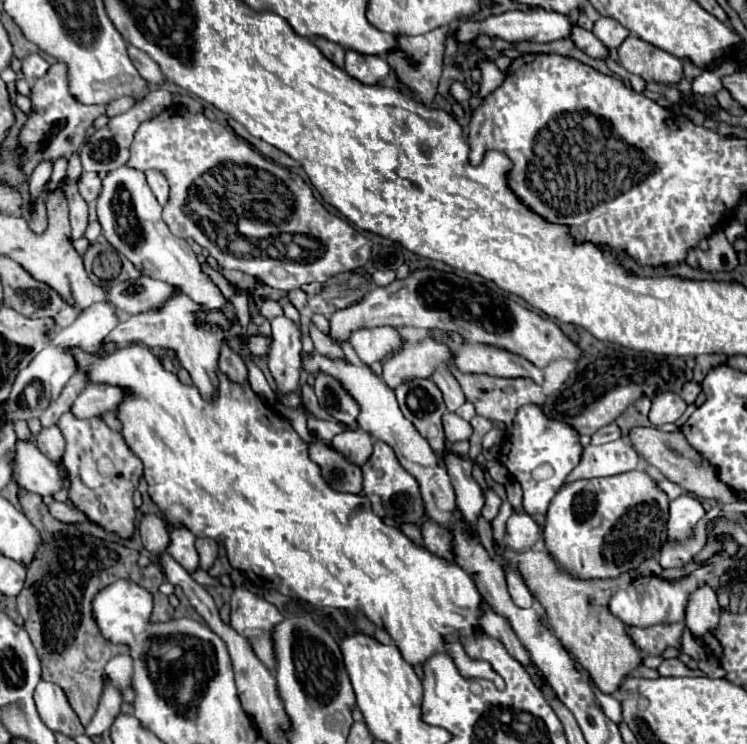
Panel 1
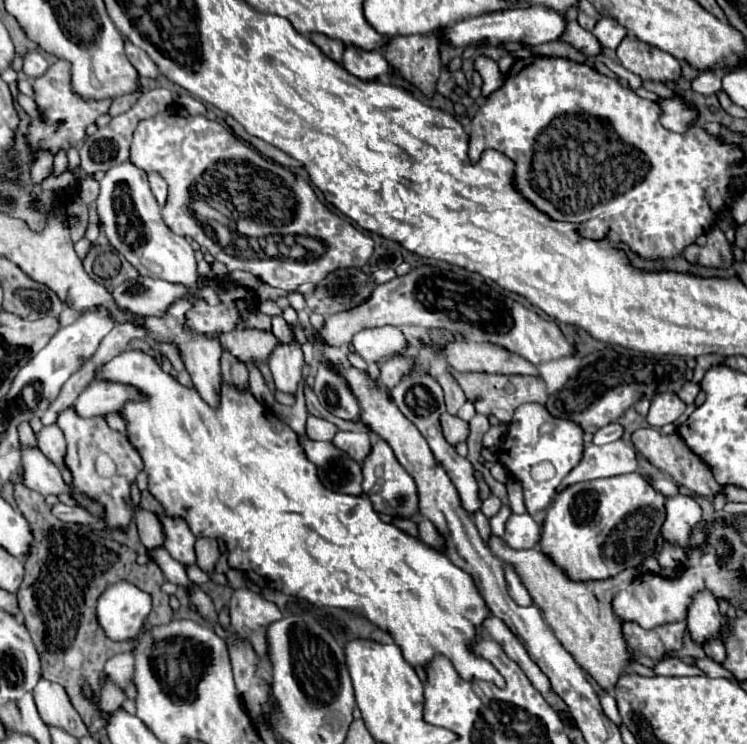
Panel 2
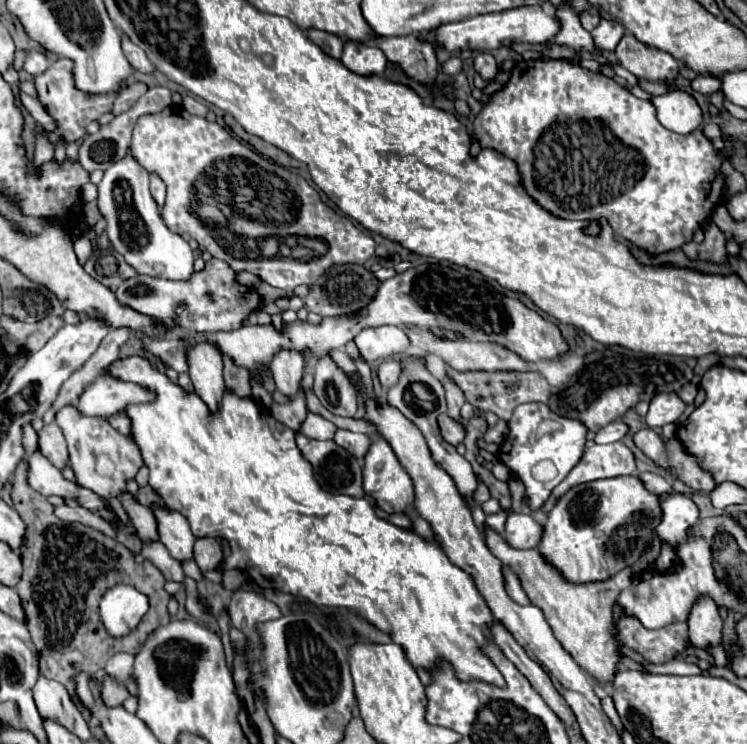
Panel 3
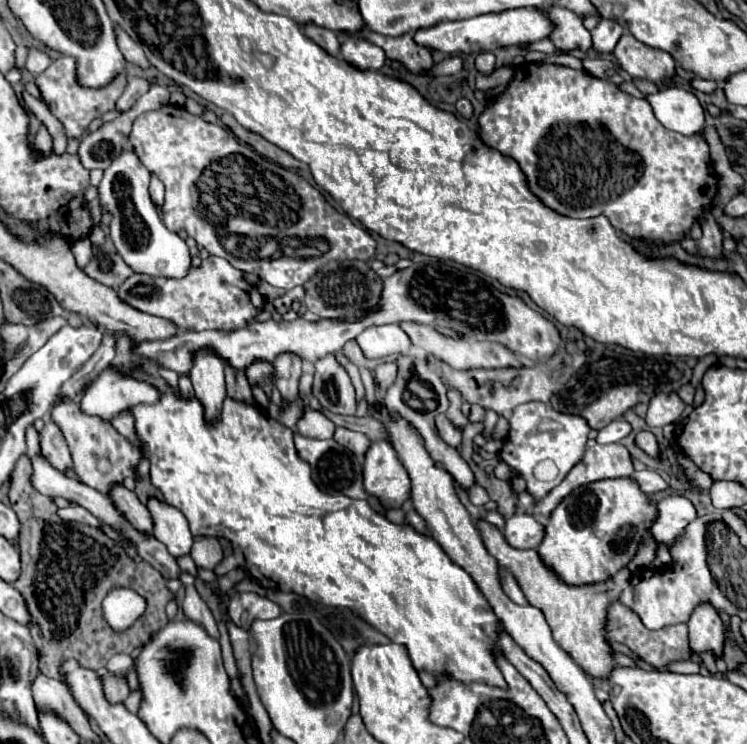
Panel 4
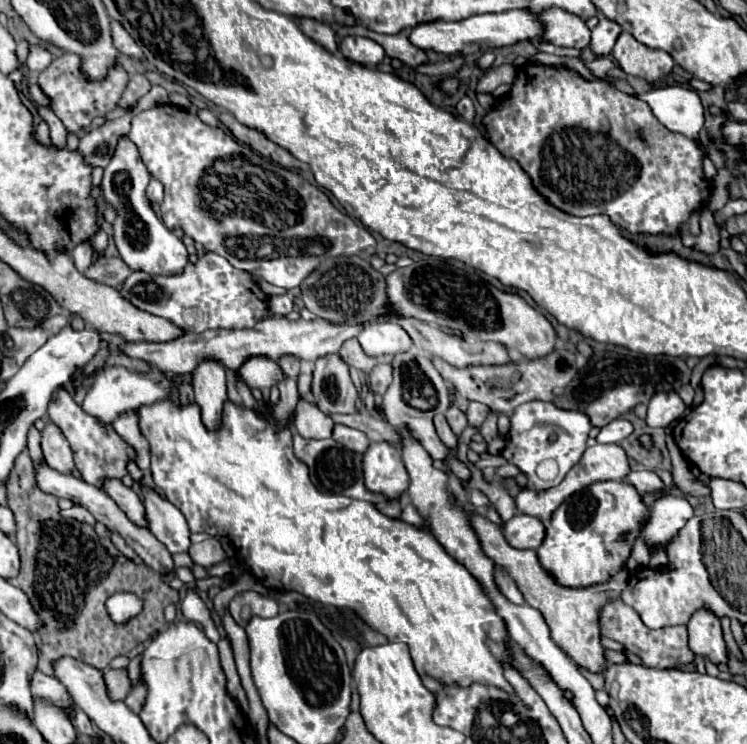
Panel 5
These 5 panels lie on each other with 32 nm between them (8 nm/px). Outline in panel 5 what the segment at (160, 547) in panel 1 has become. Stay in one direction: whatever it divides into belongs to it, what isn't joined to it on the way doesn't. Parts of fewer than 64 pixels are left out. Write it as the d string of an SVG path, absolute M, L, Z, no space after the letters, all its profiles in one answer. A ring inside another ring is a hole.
M106 480L106 484L102 484L102 490L126 512L132 522L138 526L148 526L144 518L144 504L128 486L124 486L120 480Z

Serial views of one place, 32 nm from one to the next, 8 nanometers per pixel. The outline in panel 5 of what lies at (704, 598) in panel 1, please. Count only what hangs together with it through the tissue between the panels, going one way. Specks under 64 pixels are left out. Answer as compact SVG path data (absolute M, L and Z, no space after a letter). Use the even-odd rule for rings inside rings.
M698 610L688 622L688 634L690 634L690 650L696 656L708 658L714 664L728 662L720 620L714 614L710 614L708 610Z

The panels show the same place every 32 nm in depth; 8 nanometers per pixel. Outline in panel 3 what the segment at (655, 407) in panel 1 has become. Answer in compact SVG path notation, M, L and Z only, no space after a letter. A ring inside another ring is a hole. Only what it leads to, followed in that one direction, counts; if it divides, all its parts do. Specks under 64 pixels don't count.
M662 392L662 394L658 394L650 400L650 410L646 414L646 424L650 428L656 428L656 426L676 422L680 418L680 414L684 412L684 408L686 408L686 404L678 398L678 394Z

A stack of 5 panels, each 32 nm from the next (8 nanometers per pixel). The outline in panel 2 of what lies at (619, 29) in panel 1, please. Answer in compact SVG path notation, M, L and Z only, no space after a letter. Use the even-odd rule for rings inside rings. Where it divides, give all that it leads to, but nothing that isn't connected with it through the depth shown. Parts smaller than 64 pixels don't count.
M600 18L596 28L592 30L592 34L596 36L596 40L602 44L602 48L606 50L616 50L618 44L622 42L622 38L626 36L626 28L620 26L616 20L612 18Z

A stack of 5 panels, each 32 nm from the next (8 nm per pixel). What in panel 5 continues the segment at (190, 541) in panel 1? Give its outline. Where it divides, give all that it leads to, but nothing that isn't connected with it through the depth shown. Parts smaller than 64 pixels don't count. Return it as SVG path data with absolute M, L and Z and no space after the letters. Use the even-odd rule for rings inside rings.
M142 488L146 520L150 520L150 532L172 552L188 552L190 530L182 512L152 488Z

